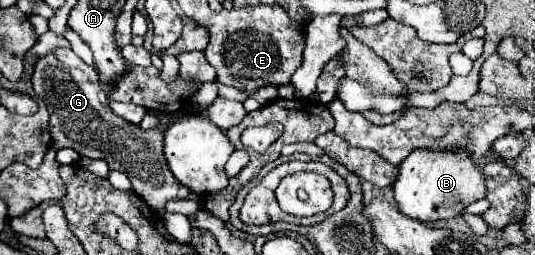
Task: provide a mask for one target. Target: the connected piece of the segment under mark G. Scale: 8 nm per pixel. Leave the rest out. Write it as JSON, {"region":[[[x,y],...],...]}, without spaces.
{"region":[[[54,48],[42,56],[36,62],[32,86],[36,96],[40,96],[48,106],[48,130],[54,140],[54,150],[74,148],[80,156],[98,156],[106,160],[110,170],[120,170],[130,176],[134,192],[158,214],[164,214],[164,204],[168,200],[186,200],[192,194],[168,172],[168,166],[164,164],[162,132],[144,132],[140,126],[132,126],[124,118],[110,114],[108,94],[100,88],[98,72],[82,62],[70,48]]]}

